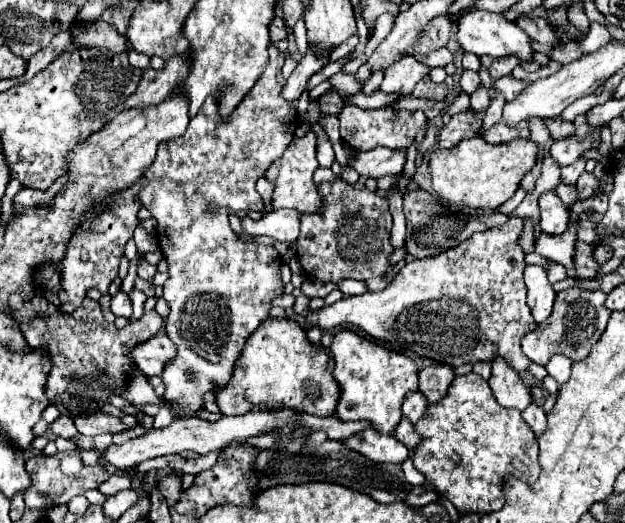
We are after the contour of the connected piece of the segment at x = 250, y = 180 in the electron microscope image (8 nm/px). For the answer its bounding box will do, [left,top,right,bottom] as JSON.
[138,46,298,418]

